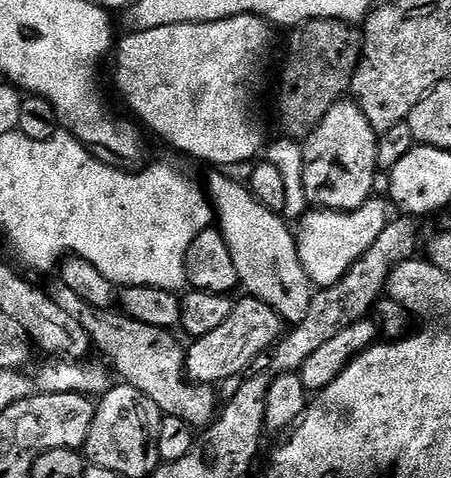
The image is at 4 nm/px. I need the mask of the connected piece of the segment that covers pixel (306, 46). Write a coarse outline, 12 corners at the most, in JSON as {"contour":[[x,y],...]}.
{"contour":[[341,18],[287,31],[276,110],[307,139],[349,93],[362,34]]}

